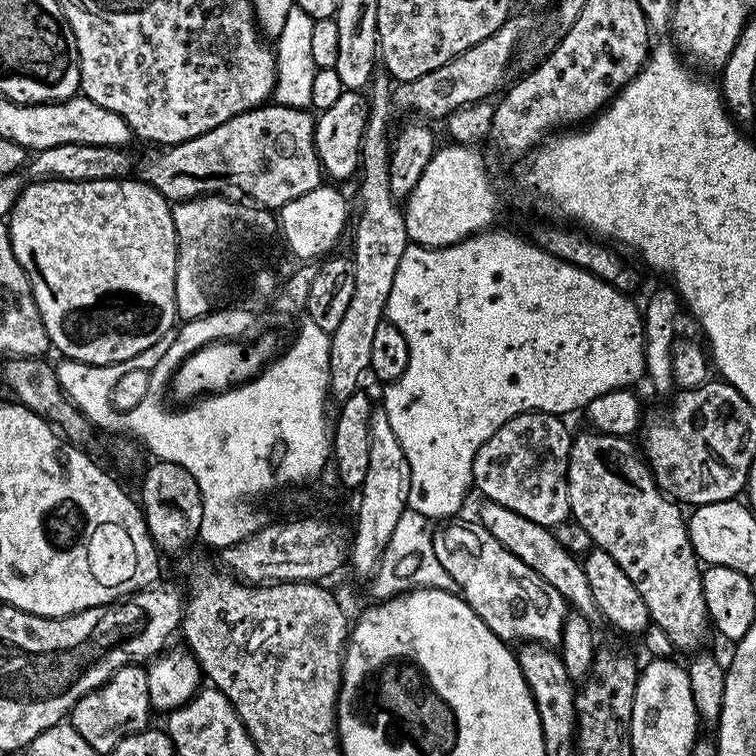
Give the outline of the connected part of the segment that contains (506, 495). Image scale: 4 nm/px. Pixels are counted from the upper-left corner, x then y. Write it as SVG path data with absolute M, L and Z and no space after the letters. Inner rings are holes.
M523 412L510 422L501 426L499 432L491 436L478 450L472 463L472 483L475 491L481 492L484 500L492 500L495 504L506 506L507 509L520 514L532 522L541 524L548 529L555 529L570 516L568 501L568 455L572 449L573 437L568 436L568 428L561 417L550 412Z

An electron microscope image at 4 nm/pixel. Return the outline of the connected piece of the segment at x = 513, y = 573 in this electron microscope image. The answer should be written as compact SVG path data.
M444 522L435 529L434 553L443 569L457 582L463 600L472 607L474 614L478 614L478 618L482 618L502 641L559 645L564 619L570 611L562 594L488 535L479 522L456 523L460 522Z

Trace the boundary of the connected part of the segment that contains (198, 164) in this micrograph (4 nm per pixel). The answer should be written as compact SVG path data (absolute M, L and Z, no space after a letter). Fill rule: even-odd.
M265 102L259 108L251 108L245 112L239 112L234 118L230 118L226 122L222 122L222 126L214 126L214 130L210 130L206 134L198 134L198 138L190 138L181 144L174 144L163 149L161 156L156 156L144 168L142 173L143 179L154 186L154 190L158 190L170 202L183 202L186 200L194 200L198 196L207 196L209 194L224 194L229 190L227 188L237 188L244 196L249 196L252 200L257 200L260 204L272 210L278 210L286 202L290 202L294 198L298 198L302 194L306 194L306 190L314 190L320 187L322 183L322 169L320 159L316 153L316 121L311 111L303 108L291 108L290 106L280 105L275 102Z

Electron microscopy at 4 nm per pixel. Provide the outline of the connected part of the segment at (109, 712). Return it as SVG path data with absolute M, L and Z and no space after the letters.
M127 664L118 669L106 683L84 693L78 703L72 705L70 723L94 750L101 754L111 754L118 742L130 734L149 727L148 712L153 711L148 693L148 674L141 665Z

